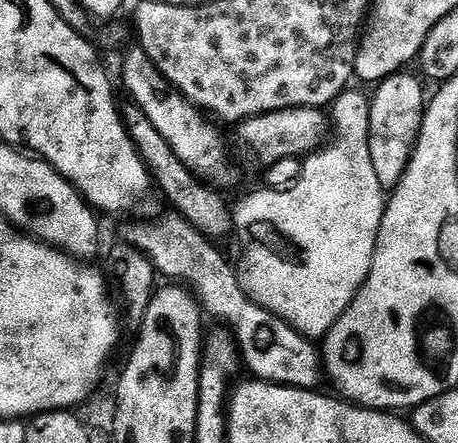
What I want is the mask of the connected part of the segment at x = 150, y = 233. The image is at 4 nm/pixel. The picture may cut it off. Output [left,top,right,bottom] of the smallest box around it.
[124,213,324,389]

